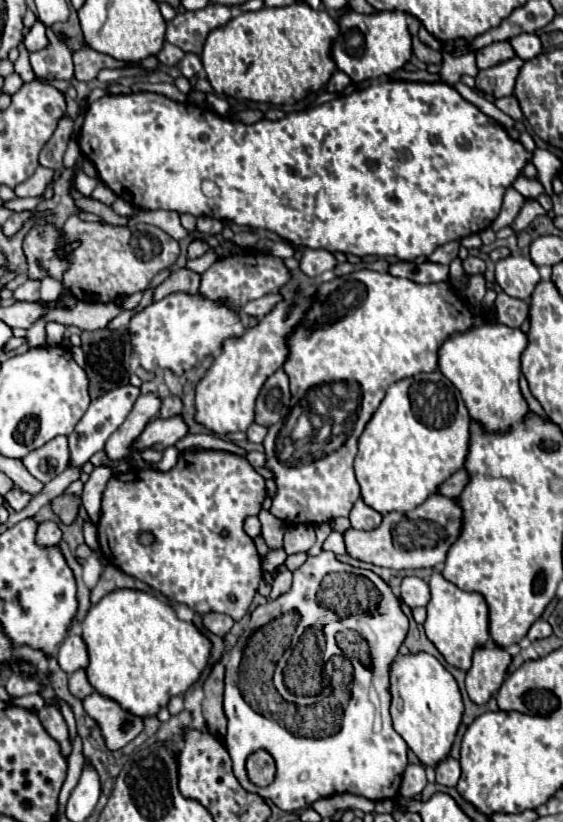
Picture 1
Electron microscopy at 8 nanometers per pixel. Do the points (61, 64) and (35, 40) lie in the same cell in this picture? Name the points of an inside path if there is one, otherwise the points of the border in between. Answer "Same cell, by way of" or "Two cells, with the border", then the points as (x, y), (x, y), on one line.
Two cells, with the border (30, 53), (38, 52), (39, 50), (44, 50), (49, 45), (48, 37), (46, 35), (46, 27)

